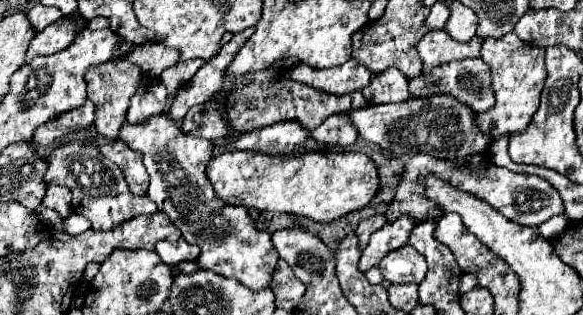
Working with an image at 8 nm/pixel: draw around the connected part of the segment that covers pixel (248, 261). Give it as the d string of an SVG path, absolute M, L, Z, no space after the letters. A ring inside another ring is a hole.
M167 115L149 117L141 125L125 123L119 139L131 149L137 149L145 157L145 169L151 177L147 195L157 203L159 211L167 213L169 219L179 227L187 243L199 245L201 269L215 271L223 277L231 277L247 285L249 289L263 289L271 281L271 273L277 265L277 251L267 231L257 231L245 207L225 205L213 191L207 179L207 163L213 155L213 145L205 139L189 137L181 127ZM201 229L211 229L201 235Z

